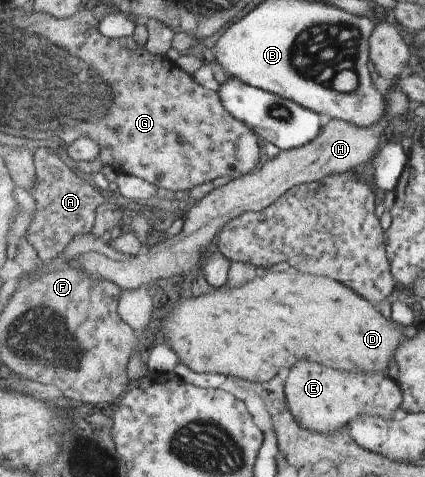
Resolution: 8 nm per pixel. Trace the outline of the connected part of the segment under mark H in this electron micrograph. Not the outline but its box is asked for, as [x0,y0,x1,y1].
[69,81,409,290]

